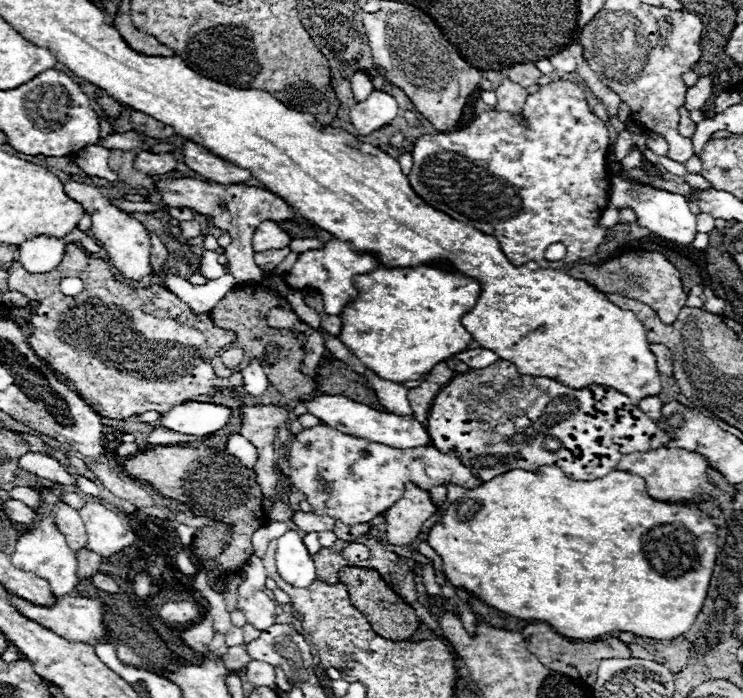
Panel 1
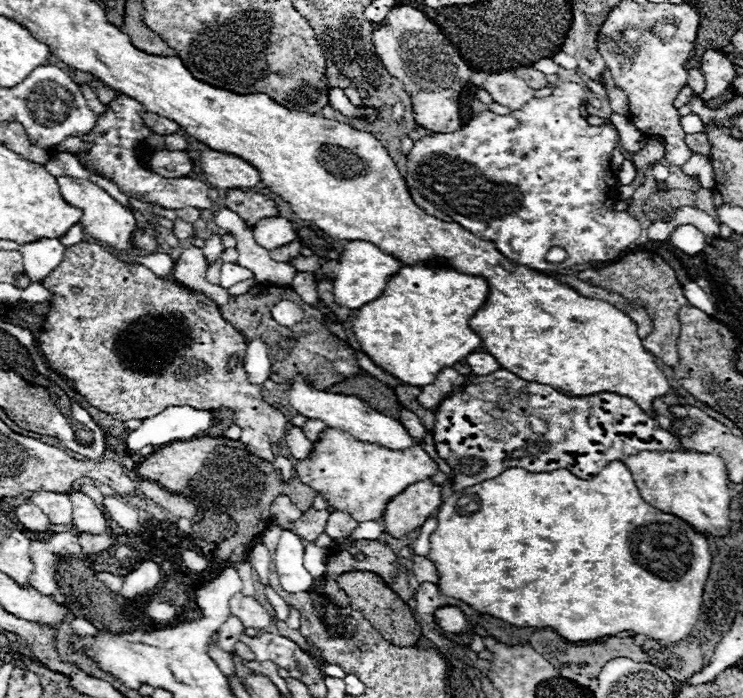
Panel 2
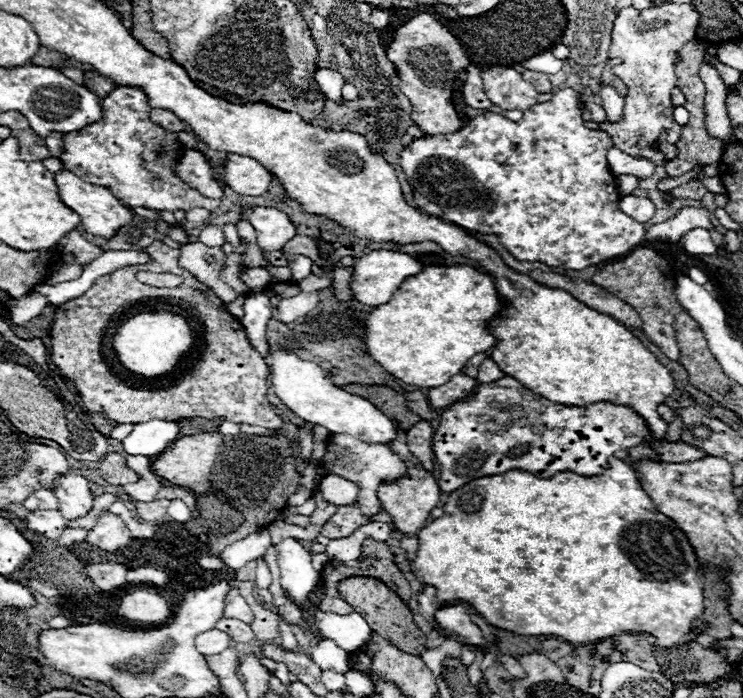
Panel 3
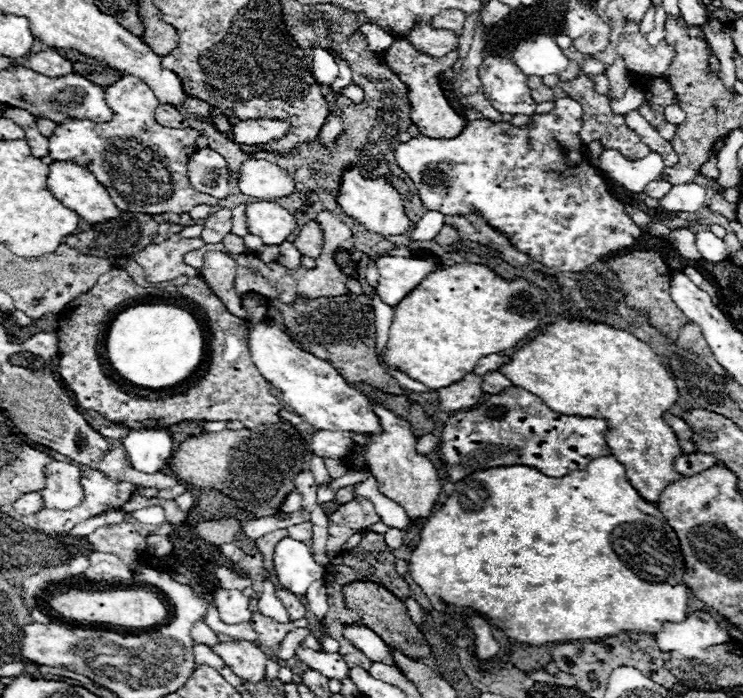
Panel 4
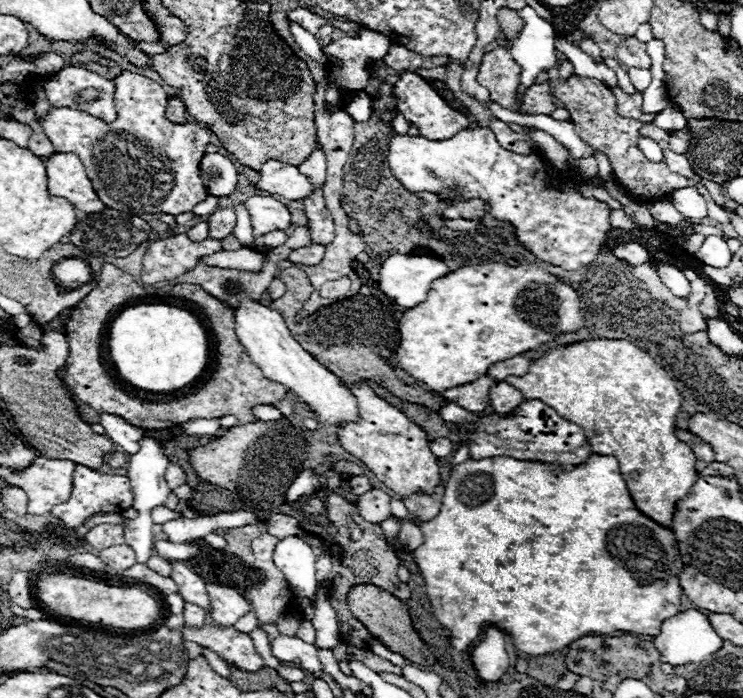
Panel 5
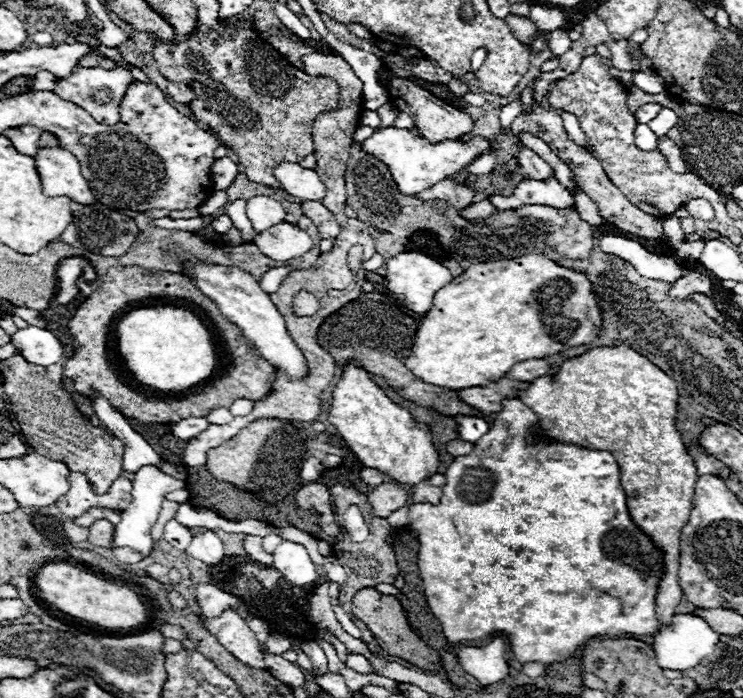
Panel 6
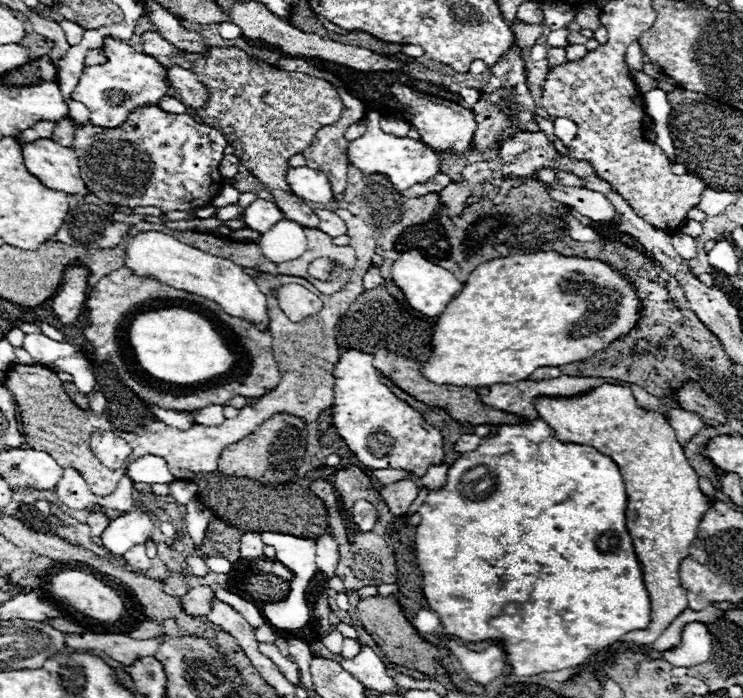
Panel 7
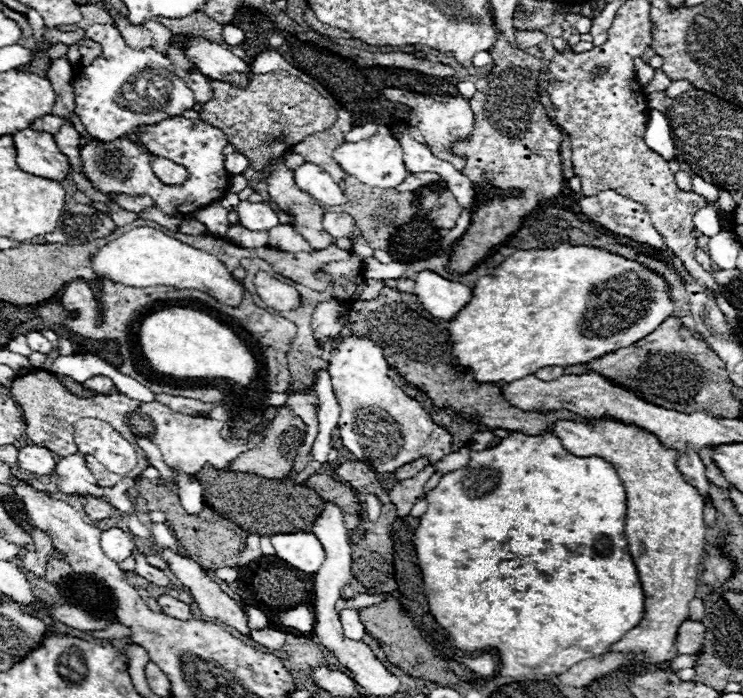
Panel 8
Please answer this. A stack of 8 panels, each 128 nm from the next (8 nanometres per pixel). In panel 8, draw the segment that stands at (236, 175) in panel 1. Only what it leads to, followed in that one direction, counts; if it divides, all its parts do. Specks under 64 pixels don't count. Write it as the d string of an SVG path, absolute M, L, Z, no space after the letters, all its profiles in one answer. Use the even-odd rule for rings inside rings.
M306 162L294 170L294 180L298 188L304 188L320 206L340 206L344 204L344 194L340 186L322 168Z

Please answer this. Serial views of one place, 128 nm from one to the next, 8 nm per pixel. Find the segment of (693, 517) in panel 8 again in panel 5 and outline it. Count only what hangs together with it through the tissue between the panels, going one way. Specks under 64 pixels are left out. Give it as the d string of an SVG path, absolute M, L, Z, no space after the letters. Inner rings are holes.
M582 340L568 346L556 346L546 350L538 360L530 360L530 370L524 376L506 376L506 382L518 388L528 400L542 400L554 408L562 418L584 428L590 438L592 452L612 454L620 462L622 476L630 490L632 500L652 520L672 528L674 504L680 500L690 486L698 480L694 472L694 454L688 444L680 442L674 434L676 414L680 410L682 396L674 386L674 380L664 368L660 368L654 358L642 348L628 340Z

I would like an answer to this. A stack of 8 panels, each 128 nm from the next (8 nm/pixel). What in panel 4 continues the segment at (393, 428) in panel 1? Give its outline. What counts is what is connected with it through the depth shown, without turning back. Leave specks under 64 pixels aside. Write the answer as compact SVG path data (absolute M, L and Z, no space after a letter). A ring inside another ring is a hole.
M262 320L258 326L250 326L246 324L248 328L248 344L250 344L250 352L252 352L252 360L254 364L258 366L260 374L274 386L282 392L282 400L298 414L302 416L308 424L312 424L314 428L320 428L320 430L340 430L340 432L358 432L358 434L366 434L366 436L372 436L372 434L380 434L382 432L382 426L380 426L380 420L378 416L374 414L374 408L372 408L372 402L356 392L354 388L348 386L346 380L342 380L342 376L336 372L334 366L330 366L326 360L320 360L316 356L312 356L310 352L304 352L300 348L296 348L296 344L292 342L292 338L280 330L272 320Z

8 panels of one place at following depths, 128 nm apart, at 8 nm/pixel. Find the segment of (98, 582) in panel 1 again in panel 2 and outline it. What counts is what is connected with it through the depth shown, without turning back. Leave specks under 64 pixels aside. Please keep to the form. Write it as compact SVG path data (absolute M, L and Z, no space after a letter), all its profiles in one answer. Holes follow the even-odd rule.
M96 572L96 578L112 592L120 592L122 588L122 578L116 576L116 574L110 574L110 572Z

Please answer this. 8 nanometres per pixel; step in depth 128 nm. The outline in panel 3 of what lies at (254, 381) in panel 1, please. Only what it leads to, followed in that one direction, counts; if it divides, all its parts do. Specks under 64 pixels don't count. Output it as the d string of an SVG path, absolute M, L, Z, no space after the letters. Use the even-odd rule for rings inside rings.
M248 290L246 302L244 302L242 326L246 328L250 344L262 358L268 356L266 324L270 320L270 314L272 314L272 304L270 304L268 296L264 296L262 290Z

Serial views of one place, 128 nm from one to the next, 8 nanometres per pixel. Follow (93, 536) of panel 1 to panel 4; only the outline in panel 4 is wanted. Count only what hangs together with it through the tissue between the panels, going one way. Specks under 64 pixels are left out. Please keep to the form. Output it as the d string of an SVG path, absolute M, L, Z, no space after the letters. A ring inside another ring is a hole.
M60 460L52 462L46 468L46 486L40 490L40 494L44 498L44 508L76 508L84 498L84 490L80 484L80 468L76 464Z

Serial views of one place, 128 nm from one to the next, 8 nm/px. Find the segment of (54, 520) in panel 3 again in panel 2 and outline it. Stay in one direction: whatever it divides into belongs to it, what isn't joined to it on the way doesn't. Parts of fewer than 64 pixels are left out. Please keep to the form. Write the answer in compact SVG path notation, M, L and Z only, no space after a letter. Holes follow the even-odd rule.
M32 502L18 506L16 508L16 518L24 528L34 530L34 532L48 532L48 524L52 524L48 520L48 516L38 506L34 506Z

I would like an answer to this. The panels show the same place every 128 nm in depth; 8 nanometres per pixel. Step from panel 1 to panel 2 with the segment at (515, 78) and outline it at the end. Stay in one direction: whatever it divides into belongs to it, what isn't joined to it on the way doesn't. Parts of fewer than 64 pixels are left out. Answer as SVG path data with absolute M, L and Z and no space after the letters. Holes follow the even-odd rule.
M518 68L518 70L514 70L514 74L516 74L518 78L522 78L522 80L526 80L526 84L528 84L530 88L534 88L534 90L548 86L546 76L544 76L542 72L534 70L534 68Z

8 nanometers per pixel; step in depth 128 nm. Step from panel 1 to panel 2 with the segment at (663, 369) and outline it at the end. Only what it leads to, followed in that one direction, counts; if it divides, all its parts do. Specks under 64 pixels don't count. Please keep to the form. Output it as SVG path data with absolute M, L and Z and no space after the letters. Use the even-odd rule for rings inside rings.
M634 252L626 254L618 262L608 264L602 270L582 270L576 274L582 282L588 282L592 286L600 286L604 290L618 292L630 302L646 308L646 312L654 318L654 330L648 338L644 338L644 348L658 360L662 360L666 366L676 366L678 364L678 352L676 352L676 340L680 334L680 322L678 322L678 310L688 304L688 300L682 294L682 286L674 274L674 270L656 254L652 252Z

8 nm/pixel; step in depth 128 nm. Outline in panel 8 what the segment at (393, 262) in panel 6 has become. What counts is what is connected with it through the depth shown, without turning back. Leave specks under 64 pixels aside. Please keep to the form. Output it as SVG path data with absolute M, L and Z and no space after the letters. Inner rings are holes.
M432 270L416 272L414 294L422 302L422 306L440 320L454 318L472 298L472 290L468 286L446 280Z

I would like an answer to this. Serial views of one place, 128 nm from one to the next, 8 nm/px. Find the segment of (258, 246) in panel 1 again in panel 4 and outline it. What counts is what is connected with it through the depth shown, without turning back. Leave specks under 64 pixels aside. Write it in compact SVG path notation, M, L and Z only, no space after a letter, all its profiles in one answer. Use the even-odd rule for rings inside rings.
M270 200L246 204L246 226L250 234L260 236L266 246L278 246L294 232L294 216Z

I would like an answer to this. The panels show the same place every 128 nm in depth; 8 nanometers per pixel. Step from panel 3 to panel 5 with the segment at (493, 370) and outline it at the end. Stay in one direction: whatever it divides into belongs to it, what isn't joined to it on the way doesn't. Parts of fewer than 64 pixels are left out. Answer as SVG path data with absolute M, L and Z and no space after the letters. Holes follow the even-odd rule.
M496 382L490 388L490 404L492 408L500 414L510 414L520 402L524 400L522 392L518 392L518 388L506 384L506 382Z

